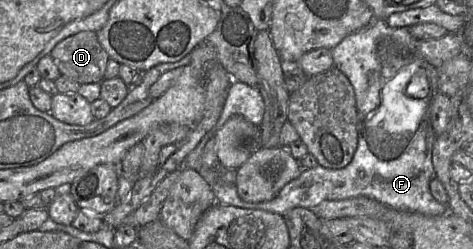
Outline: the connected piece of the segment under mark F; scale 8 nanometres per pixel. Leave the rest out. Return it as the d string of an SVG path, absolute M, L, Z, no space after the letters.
M373 18L371 23L348 35L345 37L337 46L335 46L331 52L334 60L334 66L337 67L339 70L341 70L347 78L350 80L355 96L356 96L356 107L357 107L357 117L358 117L358 146L356 149L356 152L353 156L352 161L344 168L340 169L331 169L326 168L318 164L315 167L312 168L303 168L300 175L291 180L289 183L287 183L277 194L275 198L269 201L265 202L246 202L243 201L238 193L237 189L234 184L219 184L216 181L217 175L216 175L216 168L208 168L205 167L201 160L201 149L200 148L194 148L185 158L184 160L184 166L189 167L191 169L196 170L199 172L204 179L210 184L212 187L214 194L215 194L215 200L217 203L228 205L228 206L236 206L239 208L246 208L246 209L259 209L264 210L271 213L276 213L280 215L284 215L288 210L291 210L295 207L303 207L303 208L313 208L314 206L318 205L323 200L340 200L340 199L347 199L357 196L366 196L368 198L375 199L383 204L389 205L395 209L399 210L408 210L413 212L418 212L424 215L430 215L430 216L436 216L436 215L442 215L448 212L448 205L443 205L440 202L438 202L431 194L429 183L430 181L436 177L433 161L432 161L432 152L433 152L433 145L434 141L436 139L436 134L433 130L431 119L430 119L430 107L433 98L435 95L440 92L438 87L438 72L437 68L431 65L427 60L425 60L421 54L417 50L417 43L418 40L415 39L409 30L409 27L399 27L399 28L393 28L388 25L386 20Z

